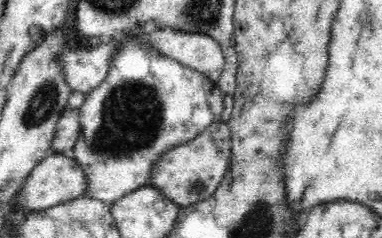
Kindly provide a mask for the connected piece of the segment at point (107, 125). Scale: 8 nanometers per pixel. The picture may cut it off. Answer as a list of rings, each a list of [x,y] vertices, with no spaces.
[[[141,27],[117,37],[121,39],[121,45],[119,51],[111,57],[110,73],[97,89],[86,94],[86,100],[79,109],[81,133],[69,152],[85,172],[85,195],[110,205],[120,197],[147,186],[151,179],[151,169],[163,153],[195,139],[209,125],[221,121],[225,96],[217,82],[149,47],[142,41]]]

